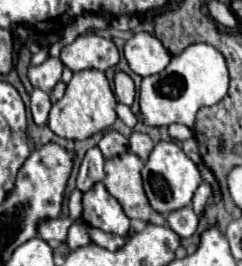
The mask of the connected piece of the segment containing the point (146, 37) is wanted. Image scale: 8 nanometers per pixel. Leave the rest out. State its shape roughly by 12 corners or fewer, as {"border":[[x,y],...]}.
{"border":[[150,33],[124,45],[130,69],[140,77],[160,73],[172,59]]}

